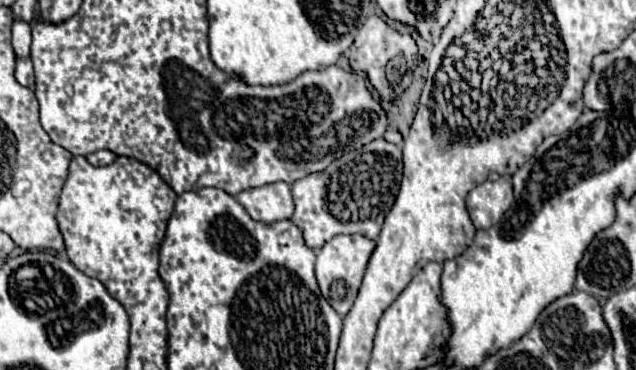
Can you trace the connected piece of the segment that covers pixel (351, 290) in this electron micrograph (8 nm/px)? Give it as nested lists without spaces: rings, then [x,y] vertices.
[[[339,235],[339,237],[333,237],[327,245],[323,245],[321,251],[317,251],[315,275],[317,275],[321,295],[327,299],[327,303],[339,315],[349,313],[349,309],[357,297],[357,291],[359,291],[359,285],[361,285],[361,279],[363,279],[363,273],[367,269],[367,261],[369,261],[373,249],[375,249],[375,241],[367,241],[367,237]]]

